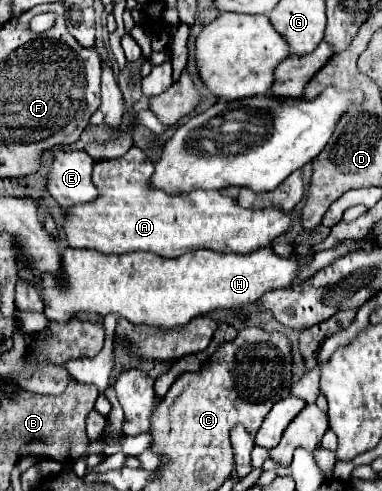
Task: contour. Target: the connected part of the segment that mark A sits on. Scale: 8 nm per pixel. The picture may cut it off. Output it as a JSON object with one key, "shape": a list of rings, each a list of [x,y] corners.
{"shape":[[[132,146],[124,156],[114,160],[104,160],[94,164],[92,182],[98,188],[98,198],[86,204],[72,206],[64,220],[62,230],[68,240],[70,248],[94,248],[98,252],[110,254],[126,254],[126,252],[154,252],[164,258],[178,258],[192,250],[214,250],[220,254],[250,254],[260,248],[266,248],[276,236],[286,232],[290,228],[290,214],[284,214],[276,208],[264,208],[264,210],[242,210],[236,206],[234,198],[228,198],[220,192],[212,190],[196,190],[192,194],[186,194],[184,198],[172,198],[164,194],[162,190],[150,190],[148,188],[150,178],[150,158],[138,148]]]}

